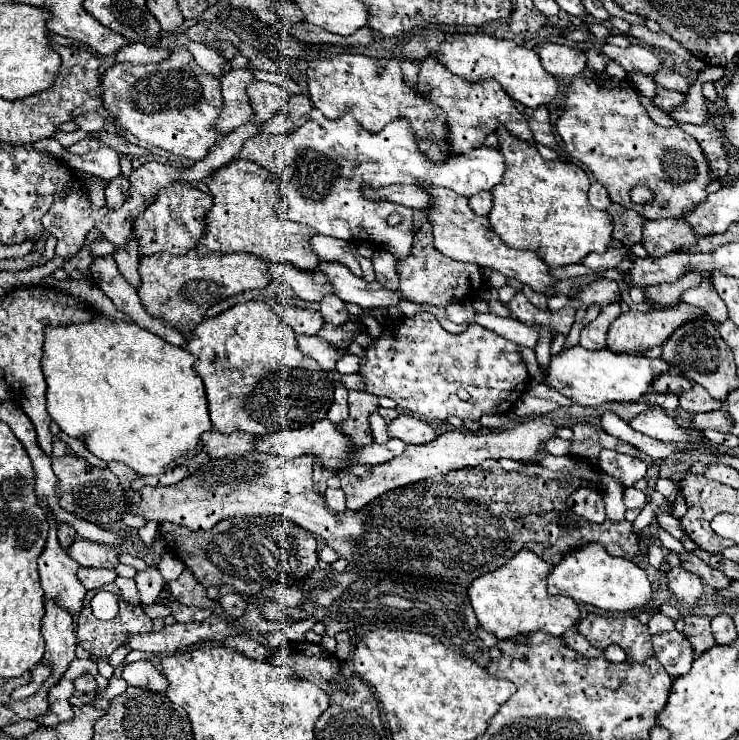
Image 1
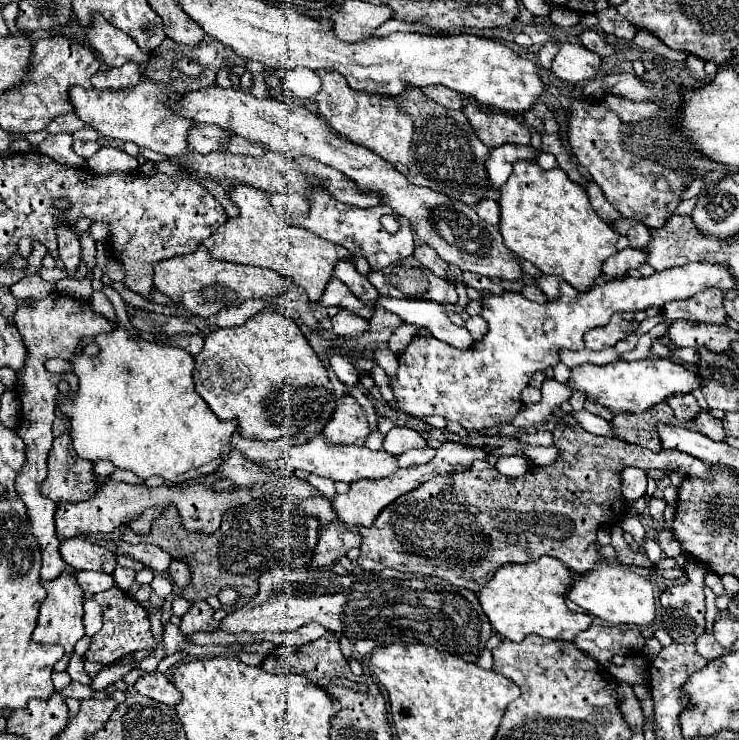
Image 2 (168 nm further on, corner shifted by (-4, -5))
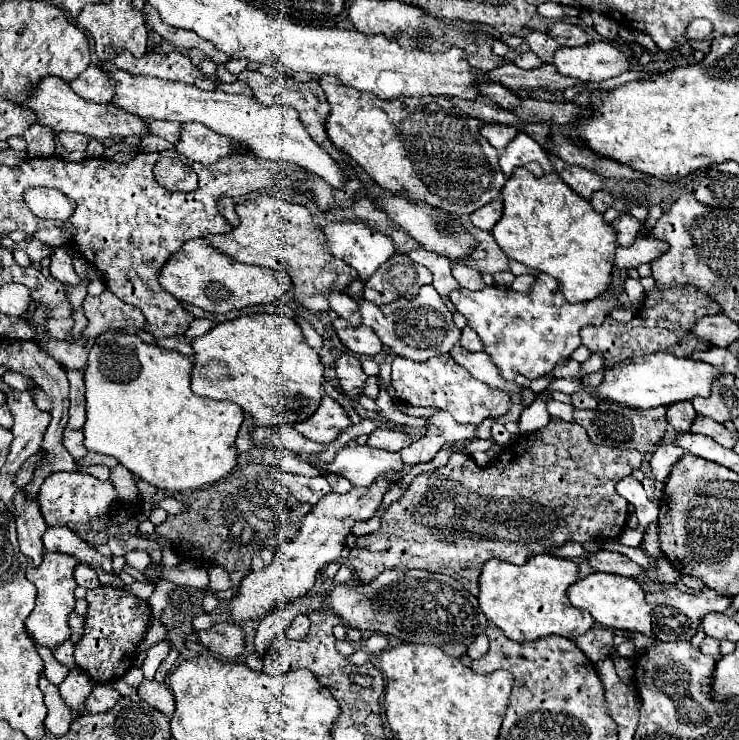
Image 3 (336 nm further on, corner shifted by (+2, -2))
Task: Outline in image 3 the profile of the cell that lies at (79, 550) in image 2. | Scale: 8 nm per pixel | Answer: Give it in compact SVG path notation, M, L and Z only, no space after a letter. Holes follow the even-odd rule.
M49 526L43 534L43 546L47 552L65 552L75 556L79 562L85 562L93 568L101 568L105 572L113 572L111 568L111 558L95 552L93 546L83 542L73 530L67 526Z

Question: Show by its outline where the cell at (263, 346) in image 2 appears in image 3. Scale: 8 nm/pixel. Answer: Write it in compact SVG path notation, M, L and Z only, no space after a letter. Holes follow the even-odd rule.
M249 314L221 322L191 346L195 350L191 390L211 400L235 402L253 416L255 426L301 422L321 402L321 358L307 346L299 324L285 314Z

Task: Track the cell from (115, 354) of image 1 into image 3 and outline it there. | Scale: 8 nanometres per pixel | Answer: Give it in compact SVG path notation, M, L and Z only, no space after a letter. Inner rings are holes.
M119 334L103 344L93 344L85 368L87 422L83 426L85 448L117 458L141 480L173 490L195 490L227 476L237 464L235 438L243 424L243 410L233 402L213 402L191 392L193 360L175 350L145 344L139 336Z

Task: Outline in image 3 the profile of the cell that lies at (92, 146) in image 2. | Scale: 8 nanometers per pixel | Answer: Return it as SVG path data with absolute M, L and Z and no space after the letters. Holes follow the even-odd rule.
M59 132L59 140L63 144L65 150L79 150L79 152L85 152L87 150L87 144L89 144L89 138L83 136L83 134L77 134L77 132Z

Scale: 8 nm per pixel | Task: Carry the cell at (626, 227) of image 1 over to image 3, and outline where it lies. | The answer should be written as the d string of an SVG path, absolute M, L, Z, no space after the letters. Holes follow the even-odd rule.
M621 212L613 220L613 226L617 230L617 242L619 242L619 246L631 246L635 242L635 238L637 238L641 222L635 216L631 216L629 212Z

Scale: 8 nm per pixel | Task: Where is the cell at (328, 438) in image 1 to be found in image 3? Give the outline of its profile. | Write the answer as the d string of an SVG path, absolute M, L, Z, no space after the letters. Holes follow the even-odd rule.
M345 446L337 452L327 472L335 472L347 478L353 486L369 486L373 480L389 478L401 482L403 460L399 454L383 452L369 446Z

